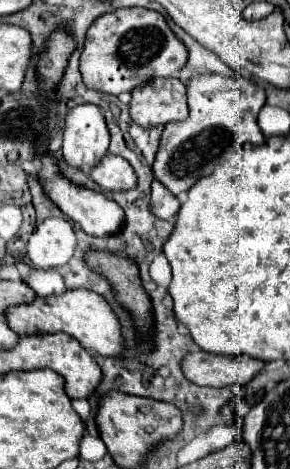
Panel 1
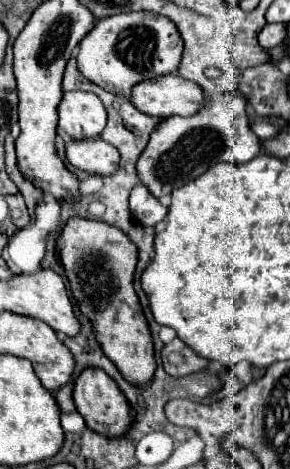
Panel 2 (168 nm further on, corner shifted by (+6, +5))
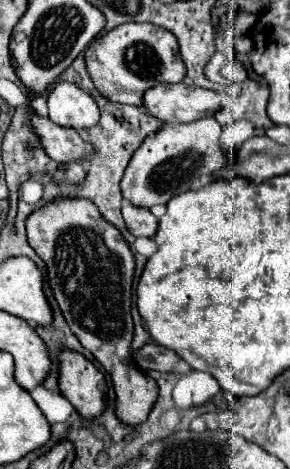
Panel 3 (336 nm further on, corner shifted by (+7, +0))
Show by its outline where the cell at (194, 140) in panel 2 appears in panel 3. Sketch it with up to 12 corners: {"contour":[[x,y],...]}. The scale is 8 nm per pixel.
{"contour":[[214,117],[166,123],[120,181],[138,207],[168,203],[220,167]]}

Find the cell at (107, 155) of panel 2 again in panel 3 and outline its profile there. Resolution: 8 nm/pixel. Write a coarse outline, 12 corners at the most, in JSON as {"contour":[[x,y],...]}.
{"contour":[[36,111],[28,125],[50,159],[70,163],[92,147],[74,127],[56,125]]}

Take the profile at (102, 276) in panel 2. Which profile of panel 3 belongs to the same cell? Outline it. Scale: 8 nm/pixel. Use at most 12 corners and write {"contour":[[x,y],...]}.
{"contour":[[92,201],[26,219],[72,333],[110,373],[118,419],[158,395],[132,365],[134,255]]}

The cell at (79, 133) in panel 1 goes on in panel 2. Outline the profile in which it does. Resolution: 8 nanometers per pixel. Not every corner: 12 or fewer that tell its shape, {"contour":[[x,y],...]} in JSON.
{"contour":[[71,90],[59,104],[59,132],[99,138],[107,124],[101,100]]}

